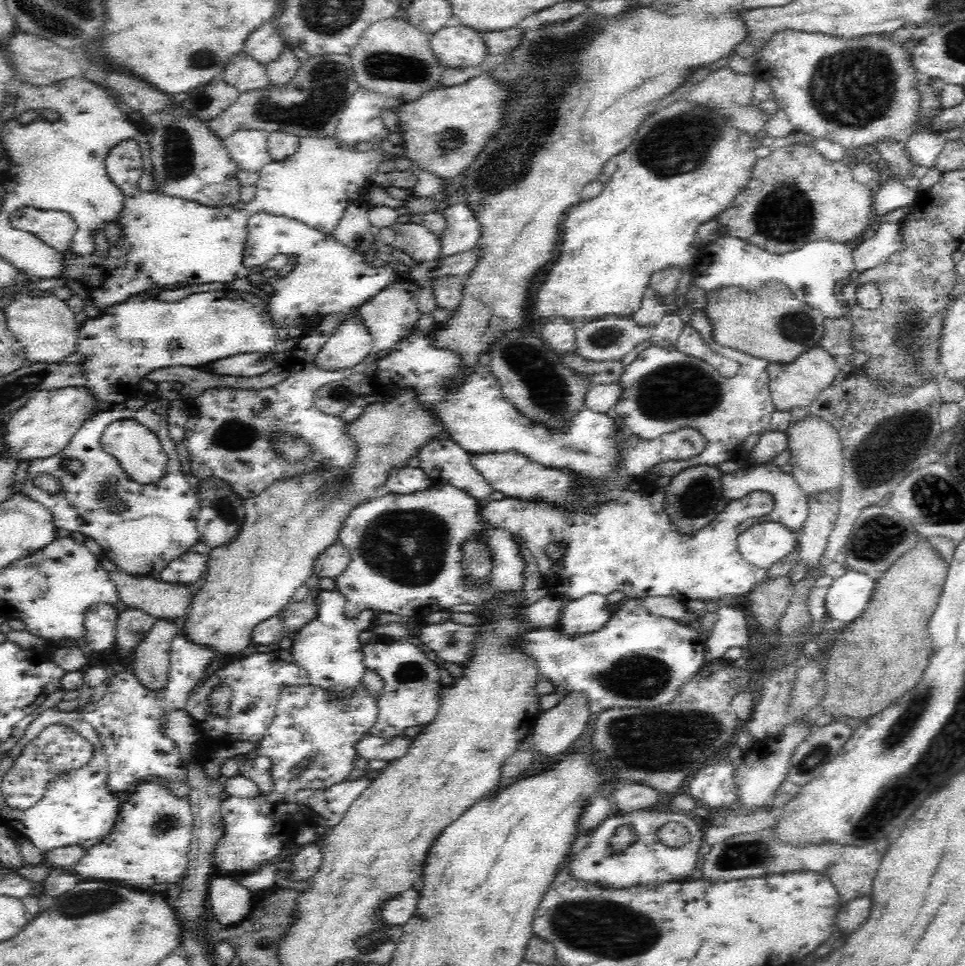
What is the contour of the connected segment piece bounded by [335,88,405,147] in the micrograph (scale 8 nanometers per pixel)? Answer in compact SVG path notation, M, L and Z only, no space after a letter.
M359 88L341 114L335 135L342 140L343 146L379 145L389 135L380 114L404 103L401 99L380 97L374 92Z

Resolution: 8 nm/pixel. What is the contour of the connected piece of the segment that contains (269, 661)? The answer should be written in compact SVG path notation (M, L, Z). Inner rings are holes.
M257 652L247 657L238 657L228 660L225 667L213 674L208 674L198 690L192 694L184 705L184 710L197 720L203 730L205 738L219 742L220 746L228 746L238 740L247 740L258 744L266 734L268 727L276 716L279 694L285 687L310 684L308 671L305 671L295 662L286 662L280 659L276 652ZM218 684L228 684L233 691L230 714L220 718L208 714L209 704L207 697L212 688Z

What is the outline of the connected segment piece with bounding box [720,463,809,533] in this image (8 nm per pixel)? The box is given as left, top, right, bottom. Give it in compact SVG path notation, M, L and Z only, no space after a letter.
M743 463L736 472L722 475L720 482L722 482L724 496L729 501L744 498L751 490L760 490L771 494L774 499L774 506L773 510L769 512L768 519L783 524L794 533L801 530L808 518L809 496L787 468L780 468L772 463L760 465Z

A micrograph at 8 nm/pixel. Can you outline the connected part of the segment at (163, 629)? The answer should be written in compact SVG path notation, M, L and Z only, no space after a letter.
M158 619L154 627L150 628L150 632L145 634L140 644L134 650L135 660L130 665L131 670L134 673L134 677L150 693L162 693L167 690L170 681L170 645L177 634L180 634L180 631L174 622L166 619Z

